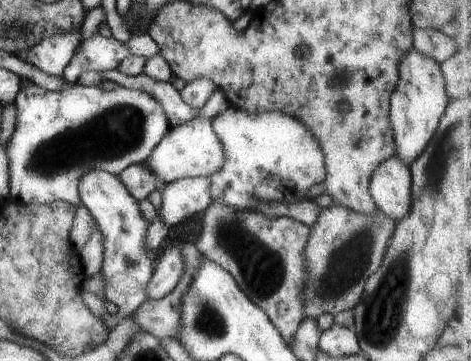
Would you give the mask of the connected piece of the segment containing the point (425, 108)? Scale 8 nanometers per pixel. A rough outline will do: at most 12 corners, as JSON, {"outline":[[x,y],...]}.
{"outline":[[414,46],[399,60],[389,122],[410,165],[450,99],[440,64]]}

